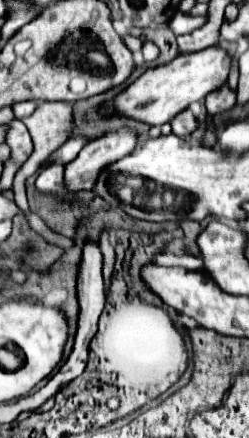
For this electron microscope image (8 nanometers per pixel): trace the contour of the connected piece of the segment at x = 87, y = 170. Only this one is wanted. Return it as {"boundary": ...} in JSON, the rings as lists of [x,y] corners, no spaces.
{"boundary":[[[122,129],[118,133],[108,133],[102,139],[90,141],[74,161],[66,163],[64,177],[68,191],[94,191],[100,171],[110,163],[116,163],[128,155],[136,145],[136,133],[132,129]]]}

